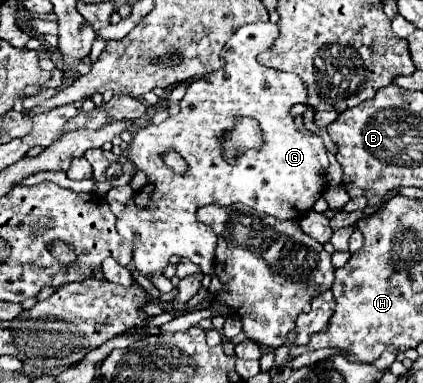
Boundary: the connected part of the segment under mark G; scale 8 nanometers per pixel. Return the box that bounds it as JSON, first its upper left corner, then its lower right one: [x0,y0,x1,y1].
[116,22,328,278]

